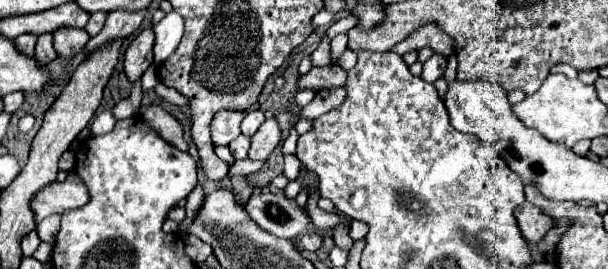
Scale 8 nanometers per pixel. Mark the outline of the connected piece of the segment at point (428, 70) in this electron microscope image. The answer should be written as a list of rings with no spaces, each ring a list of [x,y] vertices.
[[[432,55],[426,63],[424,63],[424,71],[422,71],[422,79],[426,83],[434,83],[436,79],[440,79],[444,75],[446,69],[446,57],[444,55]]]

